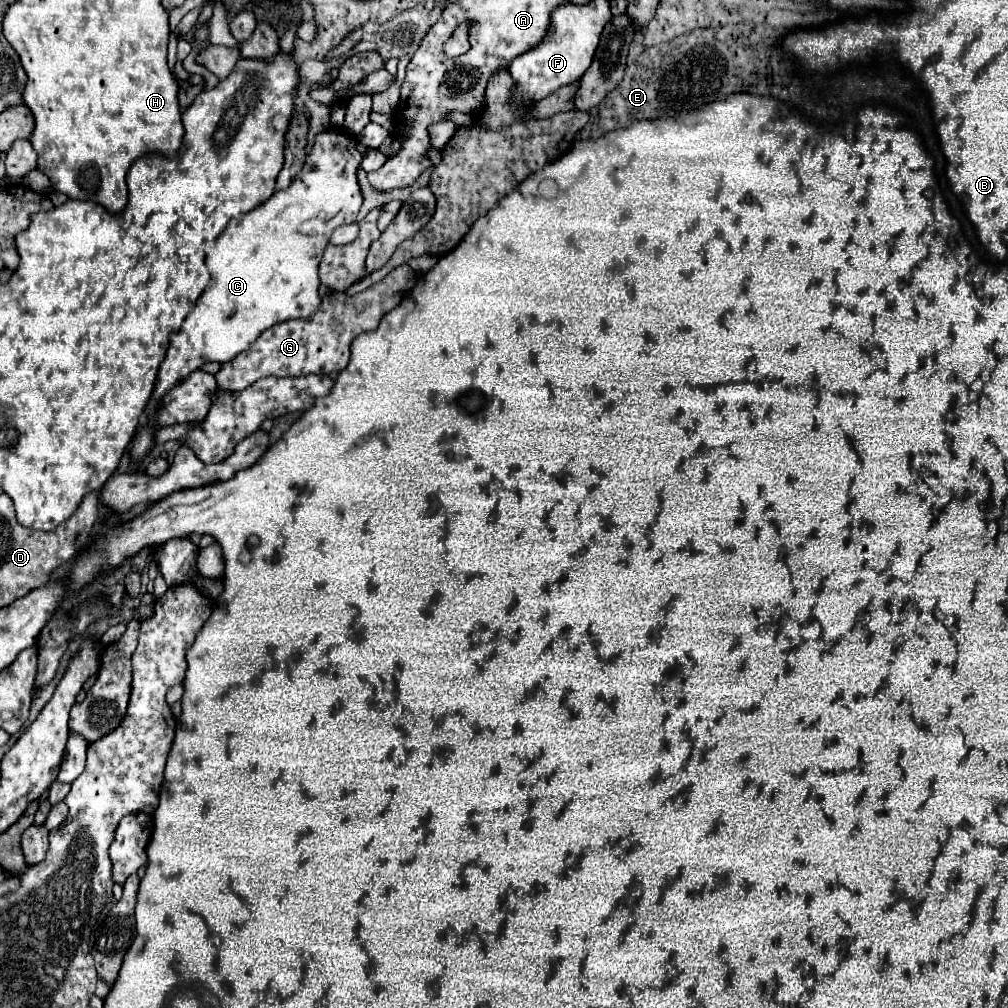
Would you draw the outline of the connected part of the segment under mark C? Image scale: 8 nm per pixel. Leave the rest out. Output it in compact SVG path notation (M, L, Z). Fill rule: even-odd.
M325 129L319 133L311 155L291 185L277 191L257 209L237 215L217 237L213 251L205 259L211 285L203 291L179 333L171 337L145 409L145 425L137 429L129 449L131 465L141 465L153 451L155 433L159 431L155 425L157 405L191 371L213 361L227 363L271 325L289 319L311 319L317 311L321 305L317 289L321 285L319 263L323 251L337 227L355 223L363 203L357 183L361 153L355 149L355 143L355 135L349 135L345 129Z

